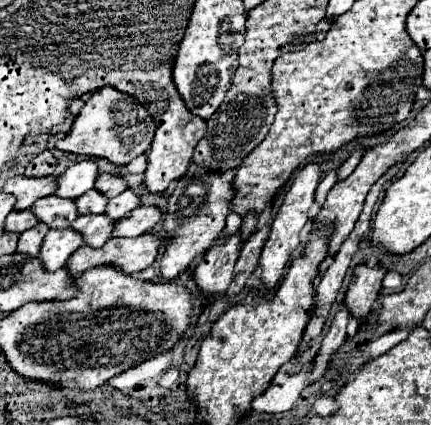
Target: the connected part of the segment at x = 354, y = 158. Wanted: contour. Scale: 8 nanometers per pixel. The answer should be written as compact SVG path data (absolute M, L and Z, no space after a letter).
M356 145L355 150L353 151L350 158L341 165L341 167L338 169L338 181L341 181L342 179L346 179L352 171L356 168L358 163L360 162L362 156L363 156L363 149L360 145Z

